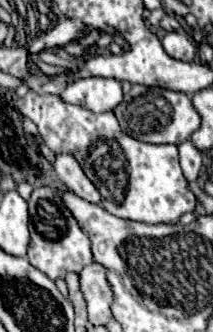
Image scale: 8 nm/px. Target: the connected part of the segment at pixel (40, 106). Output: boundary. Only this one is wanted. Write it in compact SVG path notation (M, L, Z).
M27 92L17 100L23 118L37 124L45 144L55 154L71 154L87 178L103 196L103 208L127 220L147 224L173 224L181 214L193 212L197 198L187 188L187 180L179 168L179 152L175 144L145 144L121 132L113 112L95 114L83 106L65 104L59 96L41 96Z

